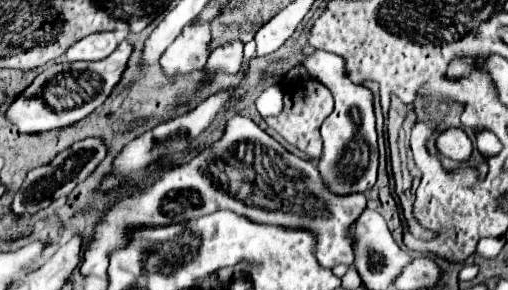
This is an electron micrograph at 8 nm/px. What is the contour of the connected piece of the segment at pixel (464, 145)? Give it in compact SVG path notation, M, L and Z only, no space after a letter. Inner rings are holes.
M460 128L446 130L446 135L439 135L436 140L436 147L439 153L451 159L468 160L472 155L470 139Z

